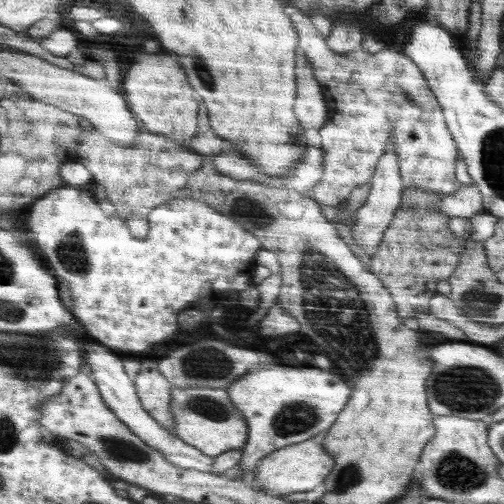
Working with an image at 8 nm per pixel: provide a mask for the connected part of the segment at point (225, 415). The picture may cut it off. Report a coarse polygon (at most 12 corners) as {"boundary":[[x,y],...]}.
{"boundary":[[174,387],[176,434],[208,456],[241,450],[249,423],[224,388]]}

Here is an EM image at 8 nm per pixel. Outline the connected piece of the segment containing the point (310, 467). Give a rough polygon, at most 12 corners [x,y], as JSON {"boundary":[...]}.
{"boundary":[[314,438],[261,458],[254,480],[276,497],[308,492],[333,470]]}

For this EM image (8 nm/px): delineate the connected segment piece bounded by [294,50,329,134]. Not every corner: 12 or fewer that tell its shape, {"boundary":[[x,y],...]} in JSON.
{"boundary":[[297,60],[295,116],[312,134],[328,120],[328,102],[310,61]]}

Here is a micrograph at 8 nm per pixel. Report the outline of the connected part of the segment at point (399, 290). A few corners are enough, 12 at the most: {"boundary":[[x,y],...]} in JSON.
{"boundary":[[404,188],[368,270],[415,326],[466,247]]}

